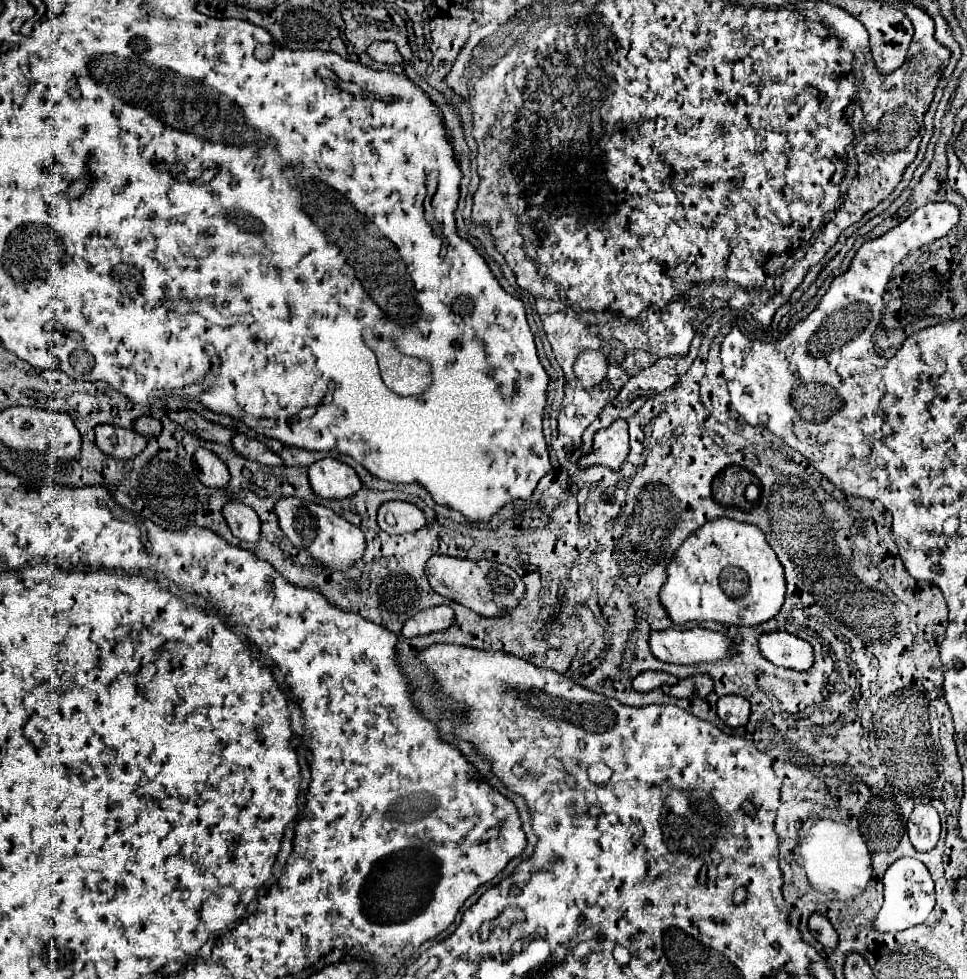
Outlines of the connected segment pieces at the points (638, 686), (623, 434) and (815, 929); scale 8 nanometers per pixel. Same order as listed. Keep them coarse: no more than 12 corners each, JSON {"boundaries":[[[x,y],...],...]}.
{"boundaries":[[[641,672],[633,678],[637,692],[649,692],[677,678],[667,672]],[[627,420],[595,434],[579,466],[619,470],[629,454]],[[823,914],[809,918],[809,930],[819,944],[835,950],[837,932]]]}

